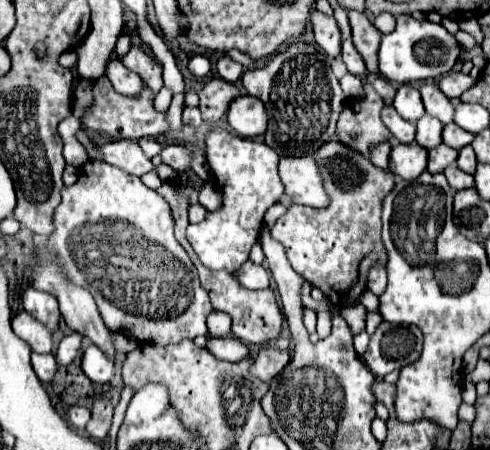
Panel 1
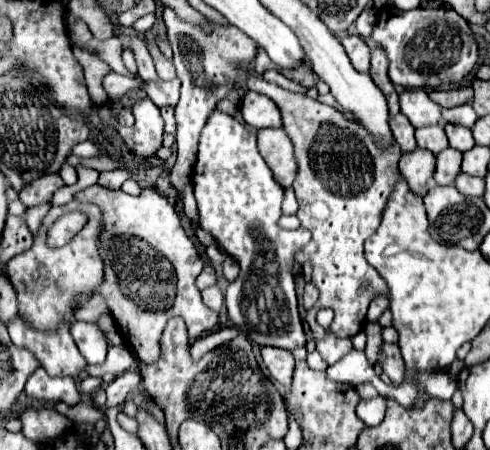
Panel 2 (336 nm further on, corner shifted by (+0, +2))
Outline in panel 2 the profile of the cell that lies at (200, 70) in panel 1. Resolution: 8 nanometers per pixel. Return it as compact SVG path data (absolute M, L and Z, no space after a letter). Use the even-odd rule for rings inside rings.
M163 6L163 22L167 26L167 38L173 48L173 62L177 68L177 76L181 80L181 98L179 104L175 106L177 162L169 170L171 186L181 194L191 180L191 170L197 158L199 134L207 124L207 118L213 114L217 102L223 100L233 90L239 78L239 70L245 70L255 60L259 46L231 24L223 26L207 20L209 32L203 30L203 26L191 26L191 22L183 22L169 6Z

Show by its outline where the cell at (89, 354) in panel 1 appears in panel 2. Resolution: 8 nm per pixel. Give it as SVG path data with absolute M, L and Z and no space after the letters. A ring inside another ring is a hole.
M73 322L71 336L79 352L87 358L89 364L103 364L107 356L107 338L95 322Z

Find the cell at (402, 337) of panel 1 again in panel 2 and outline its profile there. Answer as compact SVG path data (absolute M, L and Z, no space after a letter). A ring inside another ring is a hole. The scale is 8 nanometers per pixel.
M383 344L383 350L387 354L385 362L383 362L383 372L395 382L401 384L403 382L403 374L405 374L405 362L401 356L401 350L397 344Z

